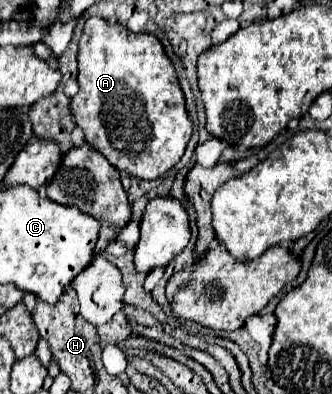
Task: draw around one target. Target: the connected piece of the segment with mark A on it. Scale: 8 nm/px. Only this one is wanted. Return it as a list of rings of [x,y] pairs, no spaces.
[[[98,16],[88,18],[78,44],[78,82],[80,92],[72,98],[76,124],[84,130],[86,142],[92,144],[92,148],[116,170],[126,170],[140,180],[156,180],[182,158],[192,136],[192,120],[186,112],[186,100],[176,70],[154,34],[134,34],[126,26],[108,24]]]

